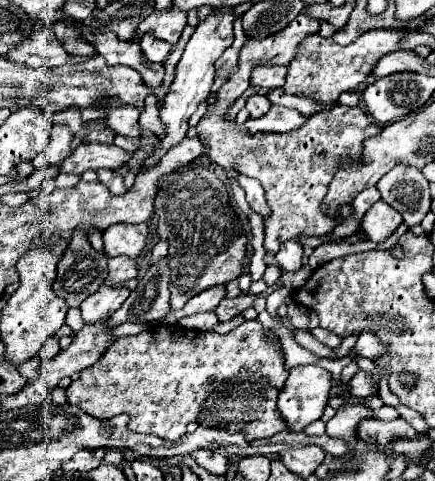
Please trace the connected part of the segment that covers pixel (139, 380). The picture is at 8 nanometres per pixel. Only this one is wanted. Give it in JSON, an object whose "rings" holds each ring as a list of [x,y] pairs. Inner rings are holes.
{"rings":[[[252,319],[244,321],[240,327],[236,327],[226,335],[214,331],[182,329],[180,325],[154,325],[138,335],[116,339],[108,347],[108,351],[96,361],[96,365],[84,369],[80,377],[66,387],[66,399],[68,405],[76,405],[96,419],[112,419],[118,413],[128,413],[130,417],[128,429],[136,433],[148,433],[160,439],[176,441],[186,433],[190,421],[198,421],[202,417],[206,399],[214,391],[226,387],[228,381],[236,377],[240,371],[260,373],[276,389],[284,387],[288,369],[284,367],[282,347],[276,341],[268,339],[266,329],[262,327],[260,321],[252,321]]]}

